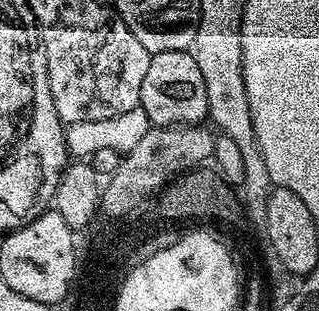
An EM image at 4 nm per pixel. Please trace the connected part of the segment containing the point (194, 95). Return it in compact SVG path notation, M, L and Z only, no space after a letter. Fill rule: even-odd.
M182 49L151 54L149 68L141 83L139 104L155 127L200 124L207 117L207 96L205 79L201 79L194 52Z

